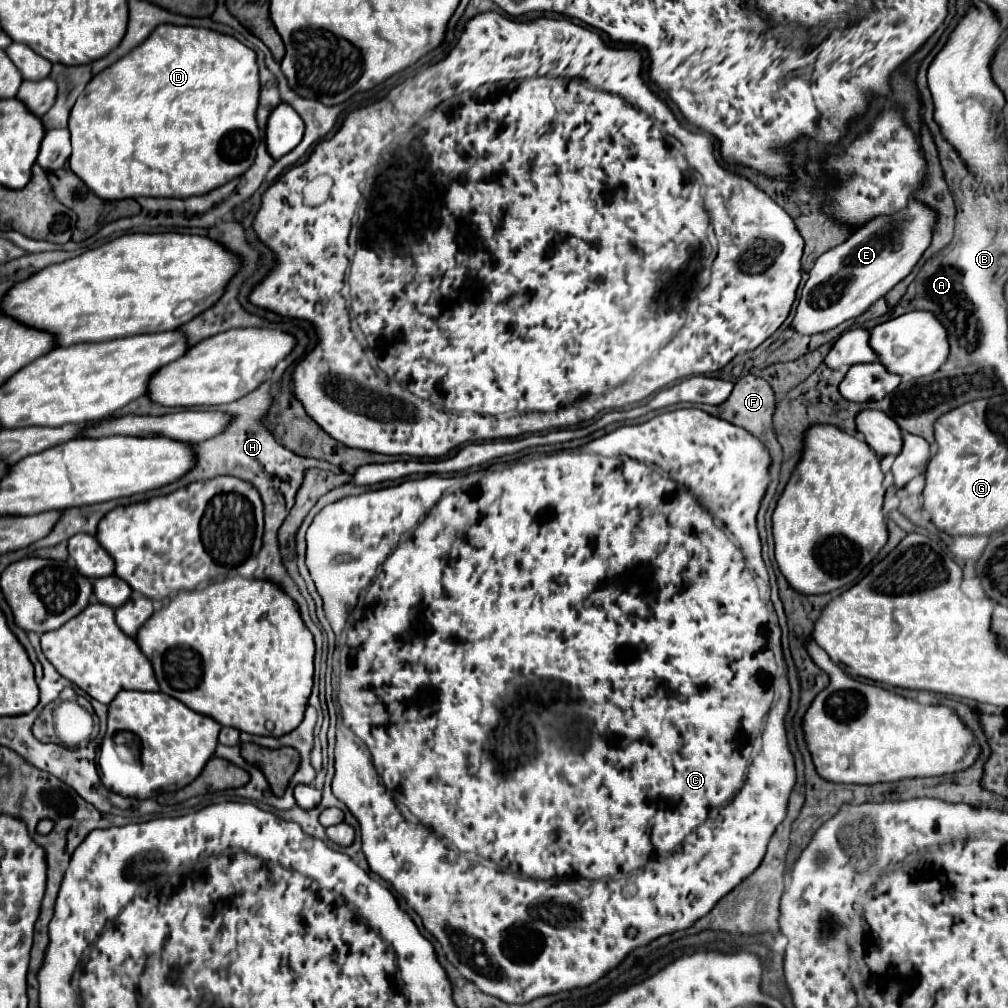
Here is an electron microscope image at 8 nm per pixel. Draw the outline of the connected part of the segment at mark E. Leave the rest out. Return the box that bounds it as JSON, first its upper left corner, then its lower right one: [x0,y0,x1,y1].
[791,197,937,335]

